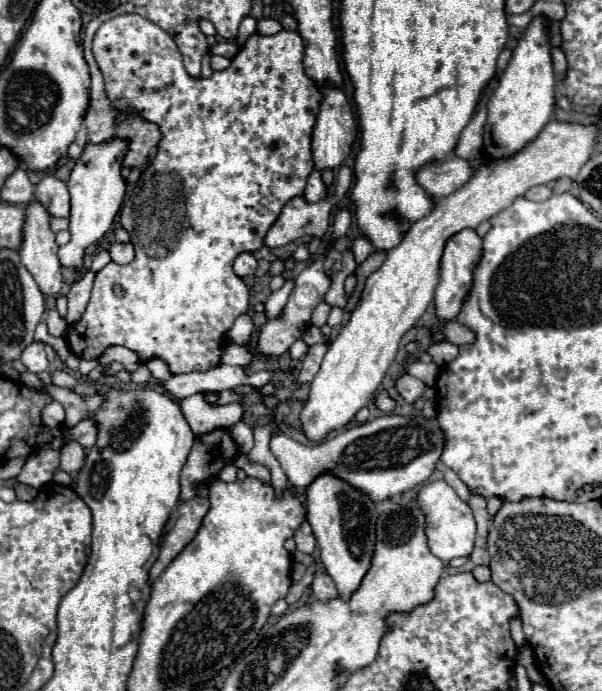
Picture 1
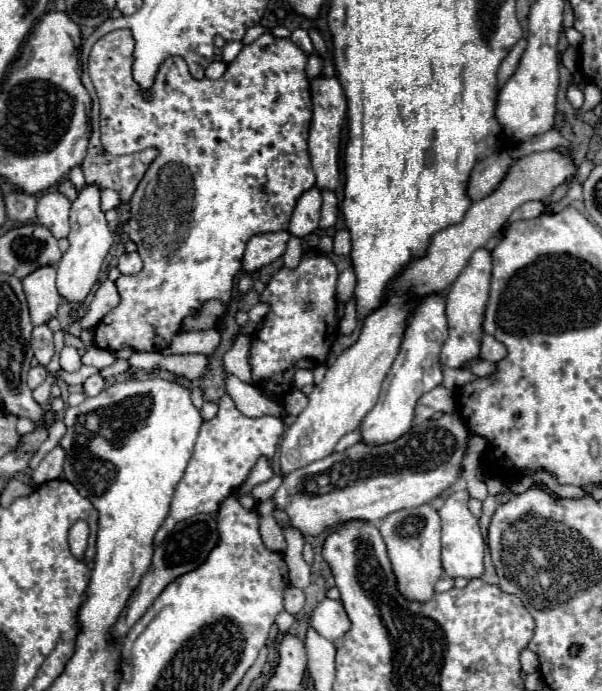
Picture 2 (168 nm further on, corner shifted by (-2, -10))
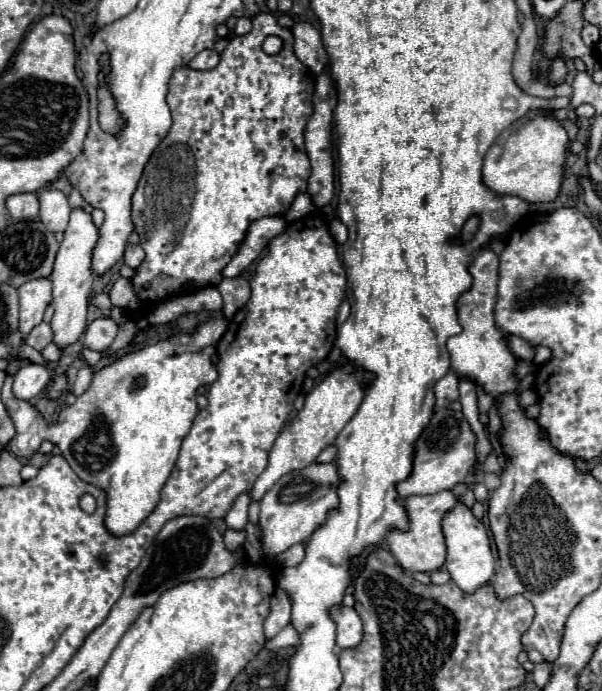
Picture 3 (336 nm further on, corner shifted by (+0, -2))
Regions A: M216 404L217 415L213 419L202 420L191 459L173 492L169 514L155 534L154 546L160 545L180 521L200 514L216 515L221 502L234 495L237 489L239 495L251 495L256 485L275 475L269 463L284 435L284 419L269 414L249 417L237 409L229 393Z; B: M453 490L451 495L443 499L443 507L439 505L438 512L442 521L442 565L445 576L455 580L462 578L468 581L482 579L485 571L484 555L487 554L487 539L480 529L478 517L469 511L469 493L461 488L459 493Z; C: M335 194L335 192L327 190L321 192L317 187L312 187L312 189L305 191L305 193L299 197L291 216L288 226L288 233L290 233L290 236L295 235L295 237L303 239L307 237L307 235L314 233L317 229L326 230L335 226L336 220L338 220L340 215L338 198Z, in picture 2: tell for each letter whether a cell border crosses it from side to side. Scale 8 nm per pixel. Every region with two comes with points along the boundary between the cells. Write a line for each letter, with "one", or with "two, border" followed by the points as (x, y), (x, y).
A: two, border (269, 462), (262, 456), (255, 463), (239, 489)
B: one
C: two, border (322, 192), (320, 210), (318, 228)

